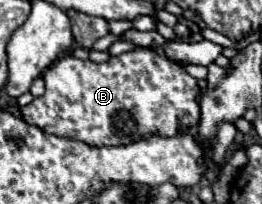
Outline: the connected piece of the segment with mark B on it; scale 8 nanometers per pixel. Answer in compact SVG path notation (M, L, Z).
M135 48L131 52L111 56L103 64L71 58L69 54L65 54L63 58L53 62L41 78L45 80L45 94L35 98L29 106L21 108L23 120L47 134L85 142L95 148L125 146L153 134L173 136L187 132L191 124L199 124L199 84L195 86L195 78L189 76L181 64L157 54L153 48Z

